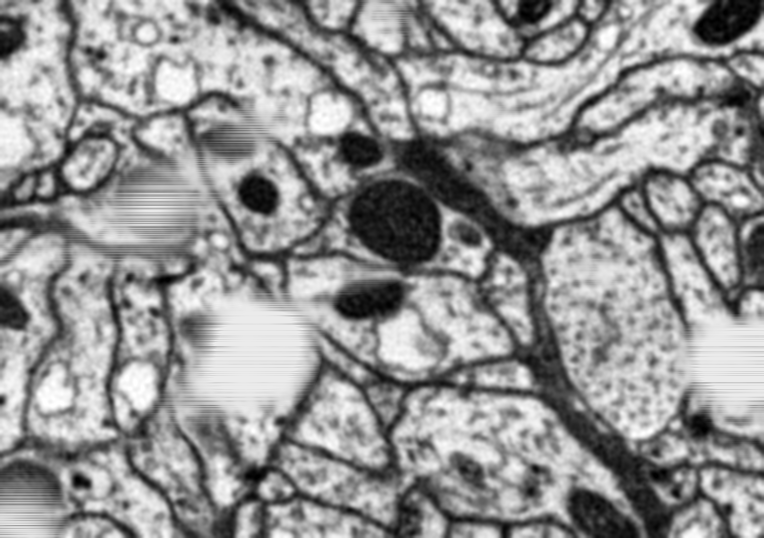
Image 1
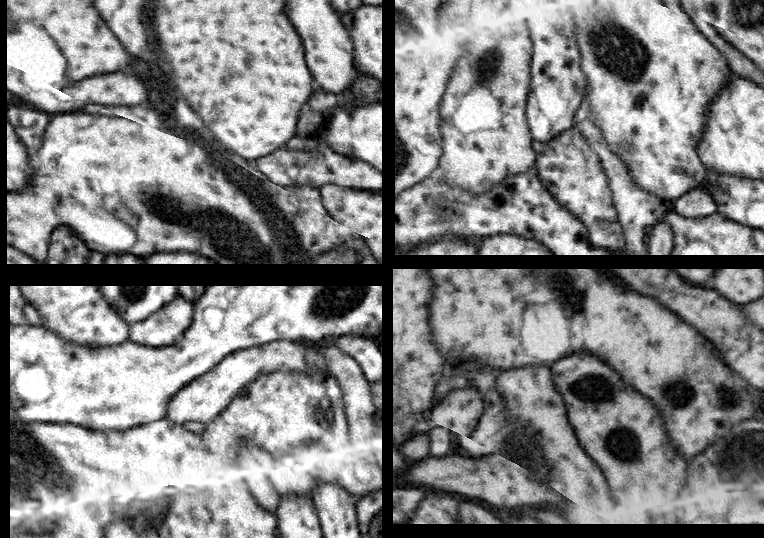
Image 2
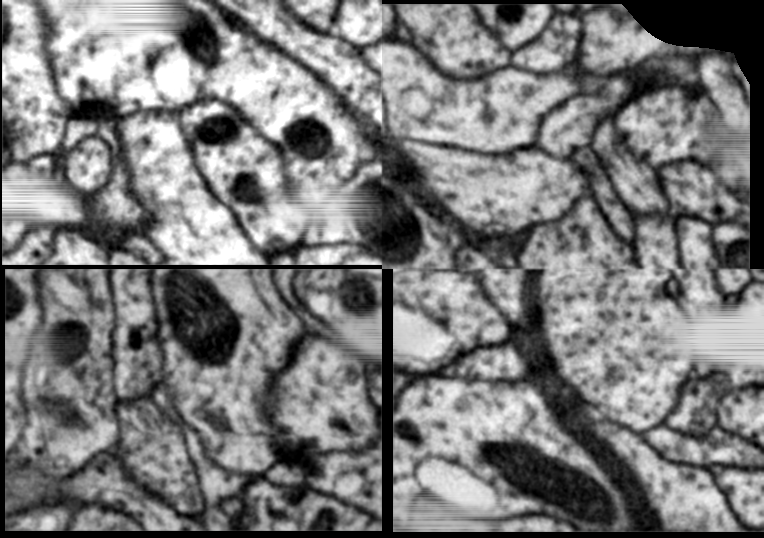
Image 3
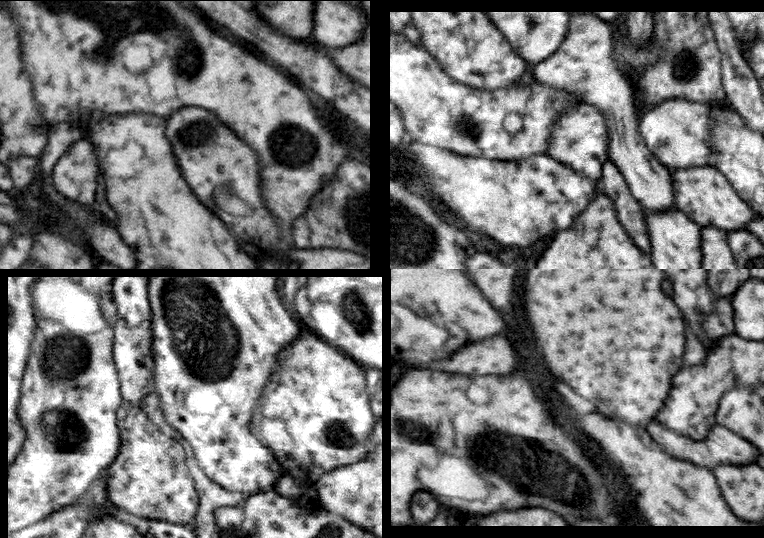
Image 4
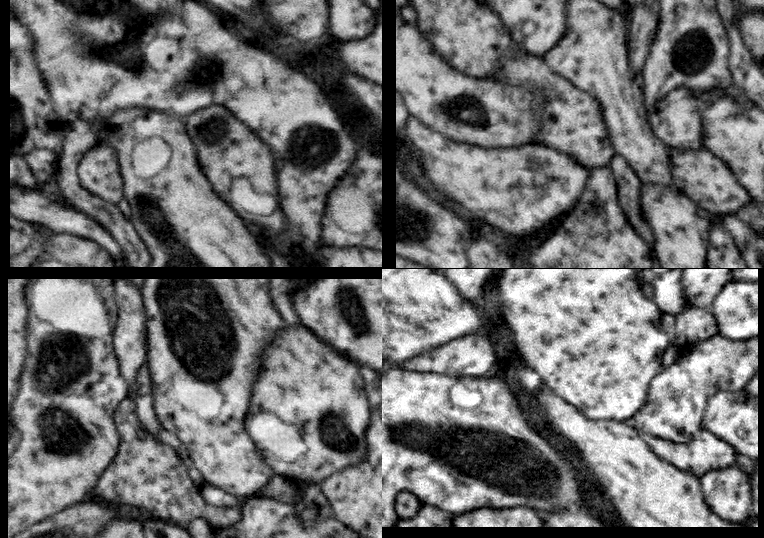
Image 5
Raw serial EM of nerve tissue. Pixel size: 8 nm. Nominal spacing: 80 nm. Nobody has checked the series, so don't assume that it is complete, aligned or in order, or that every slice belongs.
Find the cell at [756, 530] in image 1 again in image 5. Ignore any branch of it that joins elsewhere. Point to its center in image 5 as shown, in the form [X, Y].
[728, 490]

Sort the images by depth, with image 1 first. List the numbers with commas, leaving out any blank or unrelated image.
1, 2, 3, 4, 5

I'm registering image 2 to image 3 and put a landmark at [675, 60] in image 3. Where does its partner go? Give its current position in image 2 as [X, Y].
[294, 337]

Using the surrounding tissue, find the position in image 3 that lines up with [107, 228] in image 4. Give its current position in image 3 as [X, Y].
[121, 222]

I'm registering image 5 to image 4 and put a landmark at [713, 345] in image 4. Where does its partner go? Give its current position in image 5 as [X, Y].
[697, 345]

